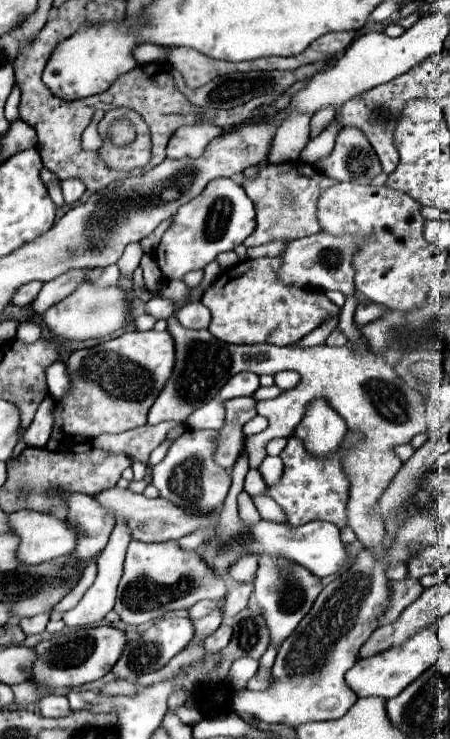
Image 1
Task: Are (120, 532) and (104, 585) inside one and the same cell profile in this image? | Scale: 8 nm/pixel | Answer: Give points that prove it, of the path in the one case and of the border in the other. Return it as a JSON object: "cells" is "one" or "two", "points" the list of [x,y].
{"cells":"one","points":[[112,559]]}

